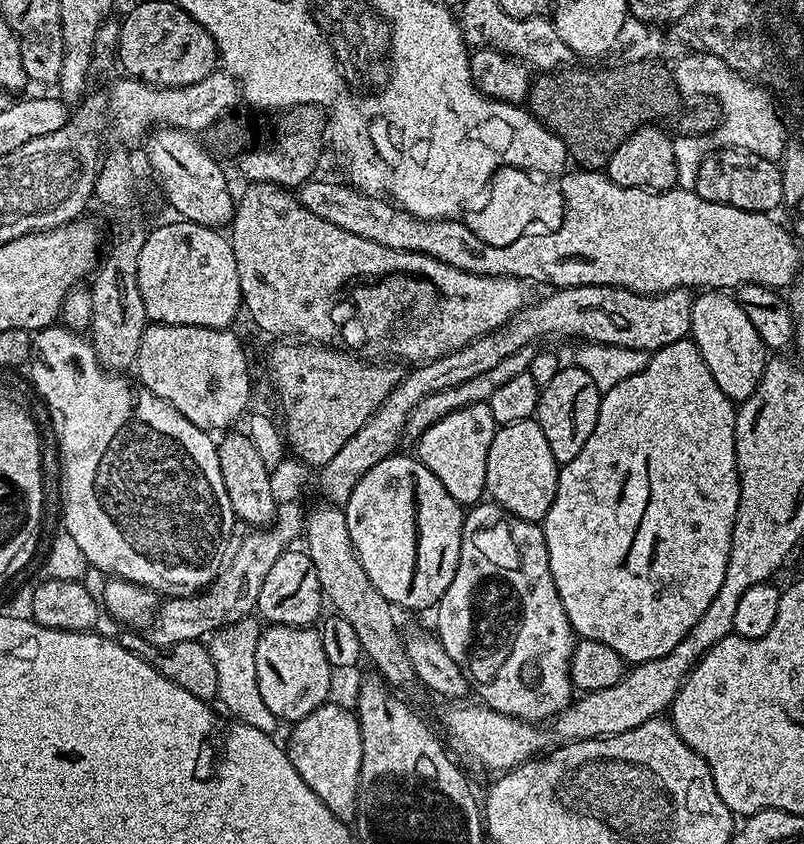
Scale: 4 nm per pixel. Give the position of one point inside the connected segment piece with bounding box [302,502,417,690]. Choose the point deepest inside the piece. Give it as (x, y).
(344, 582)

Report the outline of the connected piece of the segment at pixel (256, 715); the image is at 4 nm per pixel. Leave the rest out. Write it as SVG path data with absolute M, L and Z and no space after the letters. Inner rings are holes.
M242 619L237 624L230 624L219 629L211 637L210 651L214 658L214 670L218 670L216 694L219 703L224 703L223 711L229 717L239 720L241 724L254 726L254 730L272 734L278 727L278 721L274 714L270 714L266 702L262 702L262 694L258 694L258 666L254 662L261 631L261 625L255 619Z

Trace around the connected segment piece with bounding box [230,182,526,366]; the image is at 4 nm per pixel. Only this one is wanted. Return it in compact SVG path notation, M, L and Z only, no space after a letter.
M252 182L247 186L249 188L241 196L239 193L236 200L236 215L233 216L230 225L230 239L234 250L234 262L238 262L238 286L240 287L243 311L252 315L253 322L262 331L276 336L272 338L299 338L304 342L319 342L325 346L332 346L337 343L336 339L344 332L343 326L340 325L344 320L343 314L332 311L347 296L352 296L353 302L356 303L356 308L360 312L367 310L368 303L377 304L380 308L388 308L391 304L396 304L396 312L378 313L373 318L372 324L362 325L360 328L361 333L356 332L353 334L352 340L354 343L360 344L363 342L364 336L384 336L380 340L382 351L389 352L390 355L397 356L400 360L409 360L409 365L415 366L425 364L426 361L434 358L442 358L446 354L450 354L454 350L474 342L480 336L485 336L494 330L498 330L511 316L525 307L524 288L526 288L526 284L525 281L518 280L515 276L480 276L477 272L463 272L461 268L455 268L453 264L447 264L425 253L387 249L386 246L380 246L377 242L367 241L366 238L358 237L357 234L352 234L349 230L344 230L342 227L333 224L333 222L328 222L326 219L317 216L317 214L312 214L299 198L293 195L289 189L281 187L279 184Z

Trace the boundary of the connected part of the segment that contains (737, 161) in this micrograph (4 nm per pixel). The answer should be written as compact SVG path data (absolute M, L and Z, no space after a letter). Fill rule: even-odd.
M720 146L715 150L717 152L709 151L702 166L698 166L698 178L694 189L702 198L706 198L706 202L718 202L734 206L738 210L769 214L775 213L775 208L784 204L783 174L777 161L767 160L741 148Z

